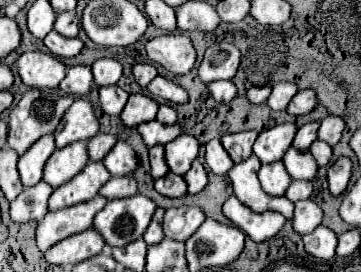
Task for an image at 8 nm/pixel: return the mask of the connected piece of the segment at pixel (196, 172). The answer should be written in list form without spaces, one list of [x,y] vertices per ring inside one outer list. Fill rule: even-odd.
[[[195,160],[191,170],[185,174],[185,180],[187,180],[187,186],[189,186],[187,188],[189,194],[201,192],[207,186],[207,170],[205,170],[205,166],[199,160]]]

